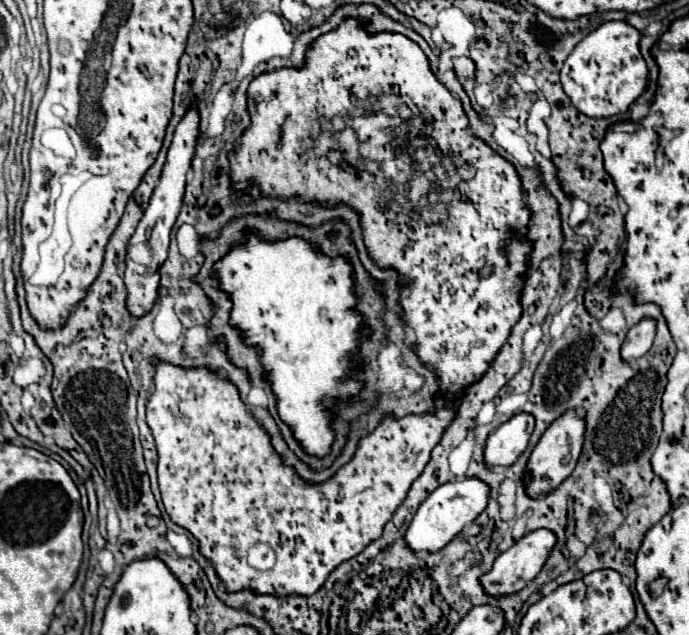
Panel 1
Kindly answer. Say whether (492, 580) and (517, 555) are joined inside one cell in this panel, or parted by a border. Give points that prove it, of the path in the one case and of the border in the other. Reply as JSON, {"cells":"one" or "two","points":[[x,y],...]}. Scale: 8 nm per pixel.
{"cells":"one","points":[[504,564]]}

